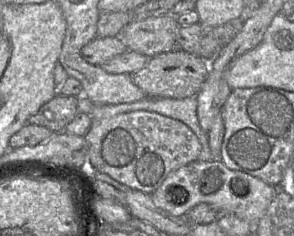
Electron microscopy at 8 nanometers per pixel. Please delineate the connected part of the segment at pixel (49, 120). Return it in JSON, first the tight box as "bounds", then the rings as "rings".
{"bounds":[29,94,78,132],"rings":[[[56,94],[35,114],[29,117],[29,124],[44,126],[52,132],[62,132],[77,113],[78,97]]]}

